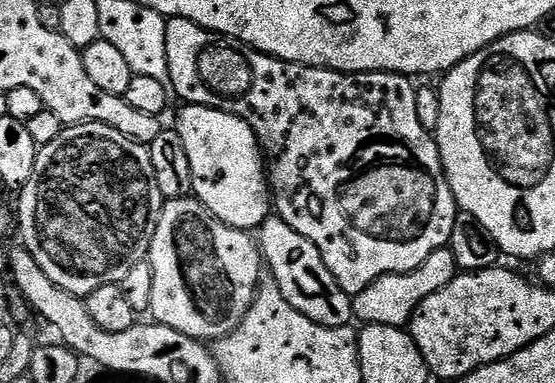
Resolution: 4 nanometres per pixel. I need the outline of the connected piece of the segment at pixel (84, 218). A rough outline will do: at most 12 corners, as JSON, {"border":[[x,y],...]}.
{"border":[[67,126],[20,188],[21,246],[79,297],[149,256],[149,146]]}

